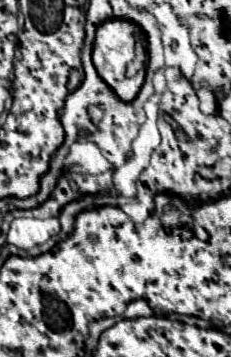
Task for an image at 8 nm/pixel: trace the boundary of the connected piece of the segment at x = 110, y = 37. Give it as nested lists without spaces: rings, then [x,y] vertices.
[[[108,20],[108,22],[104,22],[96,32],[92,62],[94,62],[96,72],[100,74],[102,82],[118,98],[124,98],[124,102],[132,102],[132,98],[136,98],[136,94],[138,94],[138,90],[144,82],[144,74],[146,74],[144,66],[138,72],[128,72],[128,64],[132,64],[134,60],[140,60],[142,64],[148,60],[146,36],[142,34],[142,30],[138,26],[134,26],[132,22],[126,22],[126,20]]]

